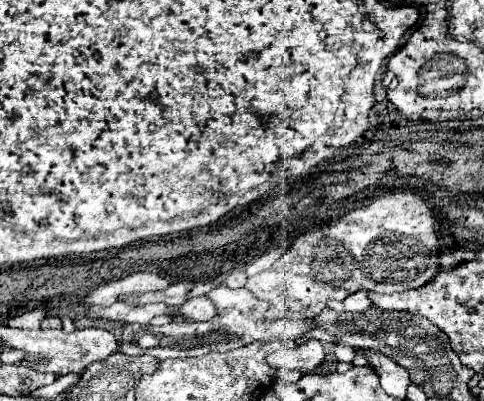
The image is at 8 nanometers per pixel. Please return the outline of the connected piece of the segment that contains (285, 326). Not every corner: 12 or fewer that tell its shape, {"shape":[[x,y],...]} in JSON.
{"shape":[[246,288],[208,294],[208,322],[126,324],[120,352],[158,360],[298,340],[312,318],[268,322]]}

